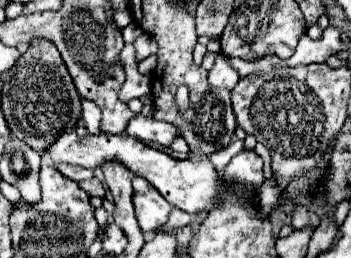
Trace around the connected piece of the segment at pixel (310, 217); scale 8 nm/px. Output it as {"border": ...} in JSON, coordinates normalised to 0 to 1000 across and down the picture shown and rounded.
{"border":[[[843,783],[838,829],[832,829],[832,884],[838,891],[860,891],[860,884],[877,884],[877,876],[906,884],[906,868],[912,868],[912,845],[889,814],[877,814],[877,791]]]}

